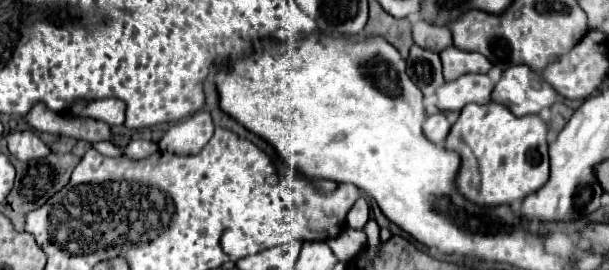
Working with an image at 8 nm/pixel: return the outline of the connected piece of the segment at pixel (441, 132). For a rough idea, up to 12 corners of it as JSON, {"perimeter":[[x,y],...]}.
{"perimeter":[[444,113],[430,115],[424,123],[424,135],[444,145],[450,123]]}

